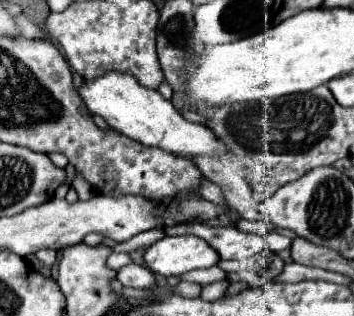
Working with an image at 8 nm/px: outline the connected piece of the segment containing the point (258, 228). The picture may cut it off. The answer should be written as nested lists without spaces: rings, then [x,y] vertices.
[[[245,219],[237,221],[237,229],[239,229],[239,231],[245,231],[245,233],[255,233],[255,235],[261,235],[261,237],[265,237],[265,235],[269,233],[269,229],[267,229],[267,225],[265,225],[265,223],[245,221]]]

